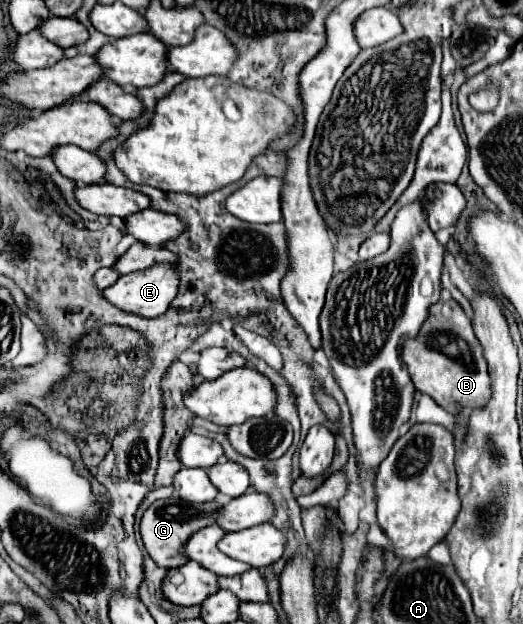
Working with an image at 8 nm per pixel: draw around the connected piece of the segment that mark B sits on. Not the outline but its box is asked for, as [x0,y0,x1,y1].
[403,301,489,413]

